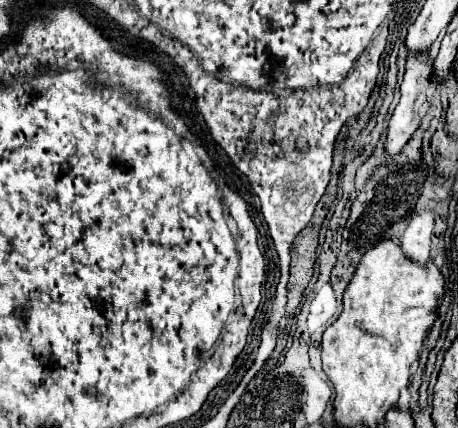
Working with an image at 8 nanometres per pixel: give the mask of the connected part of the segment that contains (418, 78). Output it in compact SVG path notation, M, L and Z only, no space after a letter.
M410 56L406 62L406 74L400 86L402 98L392 112L388 124L388 136L384 142L386 154L398 156L404 144L412 138L416 128L420 126L420 116L428 108L432 66L428 64L428 56Z

